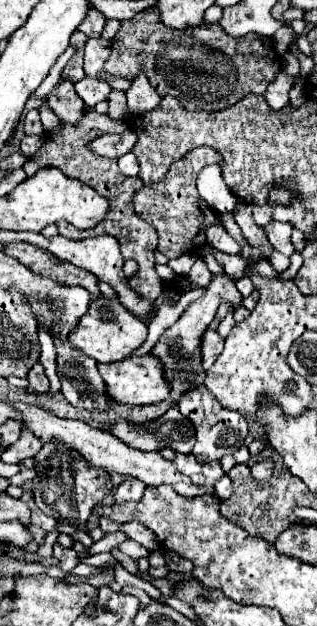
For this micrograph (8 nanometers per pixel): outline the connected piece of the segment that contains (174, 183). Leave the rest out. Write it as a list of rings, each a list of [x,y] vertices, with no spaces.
[[[198,146],[190,150],[186,156],[182,156],[178,162],[174,162],[162,182],[144,184],[132,198],[138,216],[156,228],[160,238],[158,250],[168,258],[178,258],[182,254],[192,254],[194,250],[204,248],[206,228],[220,224],[220,214],[208,202],[204,202],[196,190],[198,172],[210,164],[222,166],[224,160],[210,146]]]

